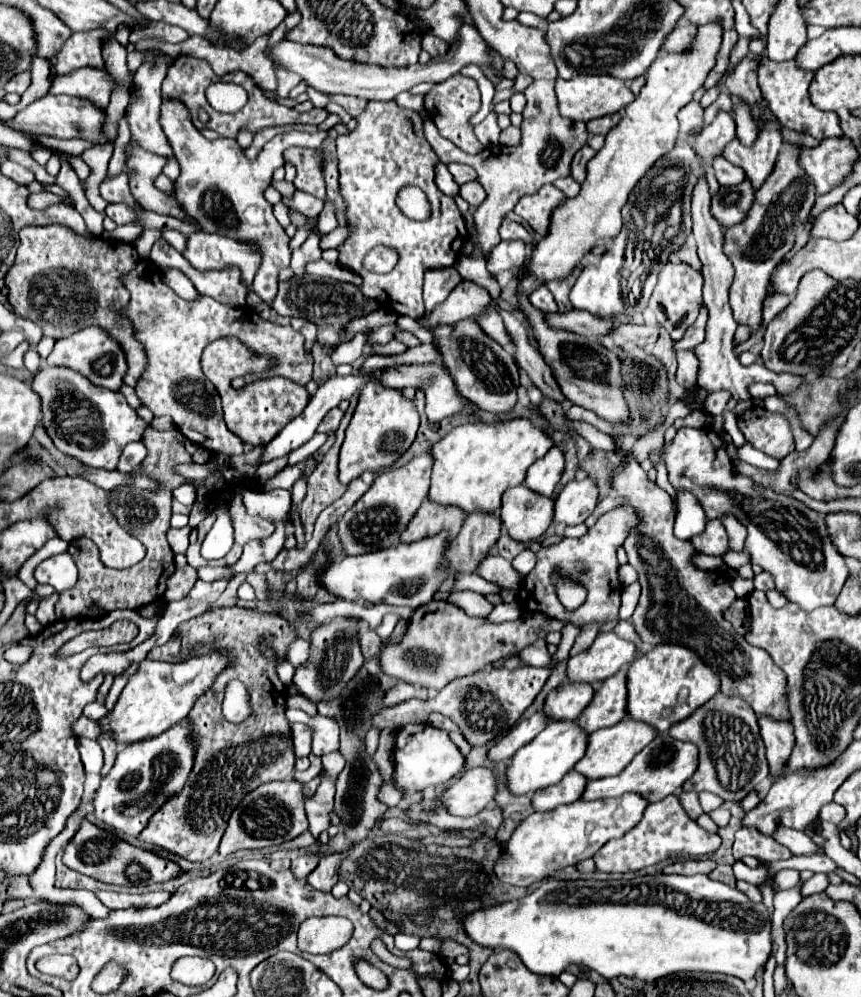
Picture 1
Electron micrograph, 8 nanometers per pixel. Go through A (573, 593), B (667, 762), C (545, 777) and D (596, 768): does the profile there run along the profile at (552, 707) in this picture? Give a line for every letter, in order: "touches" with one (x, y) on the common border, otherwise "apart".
A: apart
B: apart
C: touches (562, 721)
D: apart

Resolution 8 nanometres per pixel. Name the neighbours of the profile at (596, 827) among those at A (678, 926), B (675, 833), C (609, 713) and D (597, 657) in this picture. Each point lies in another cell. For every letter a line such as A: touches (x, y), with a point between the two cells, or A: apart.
A: touches (543, 880)
B: touches (623, 833)
C: apart
D: apart

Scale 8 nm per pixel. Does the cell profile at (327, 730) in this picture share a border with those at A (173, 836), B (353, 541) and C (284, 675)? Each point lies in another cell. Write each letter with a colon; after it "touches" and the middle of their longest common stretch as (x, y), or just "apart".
A: touches (285, 716)
B: apart
C: apart

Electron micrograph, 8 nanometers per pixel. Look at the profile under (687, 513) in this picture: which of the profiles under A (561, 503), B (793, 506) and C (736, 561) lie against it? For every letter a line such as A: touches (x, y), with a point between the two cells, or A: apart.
A: apart
B: touches (696, 499)
C: apart

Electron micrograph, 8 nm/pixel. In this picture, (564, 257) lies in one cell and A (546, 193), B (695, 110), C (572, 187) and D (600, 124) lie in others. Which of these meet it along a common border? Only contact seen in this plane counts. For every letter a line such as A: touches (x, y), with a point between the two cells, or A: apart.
A: touches (549, 219)
B: touches (677, 116)
C: touches (576, 194)
D: touches (615, 125)

